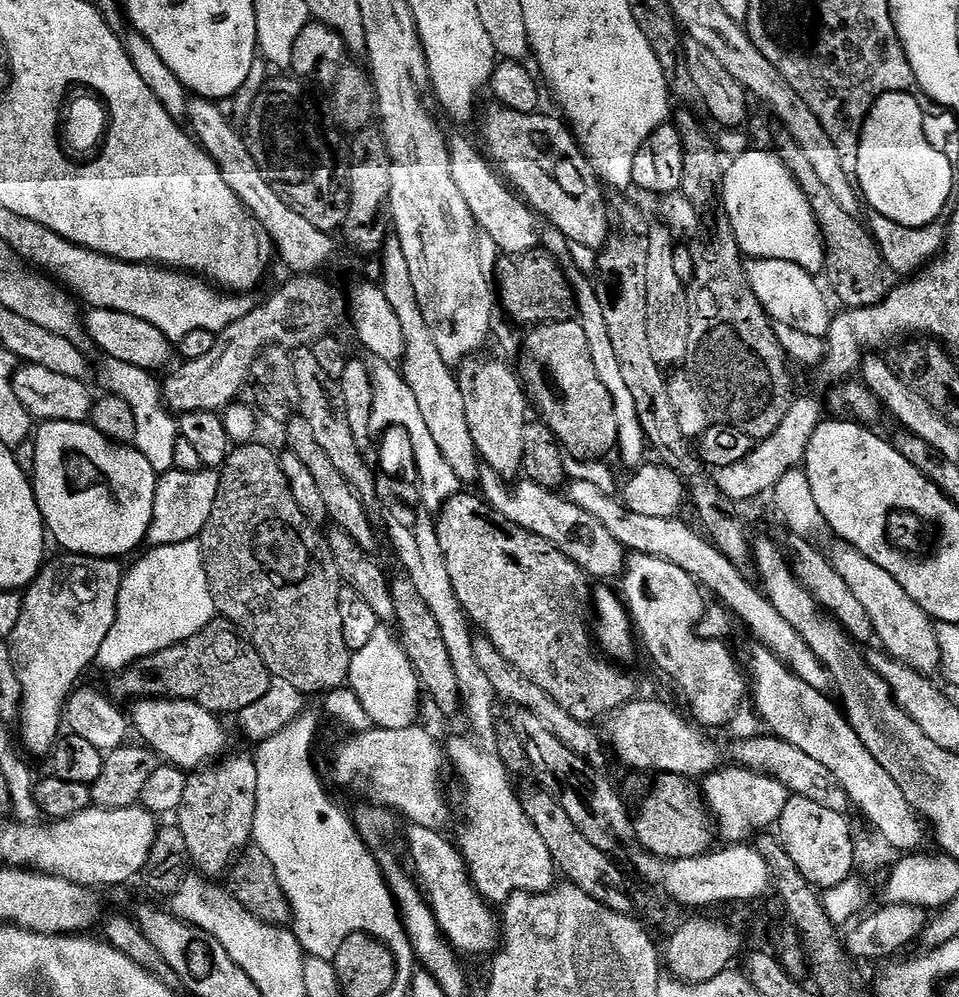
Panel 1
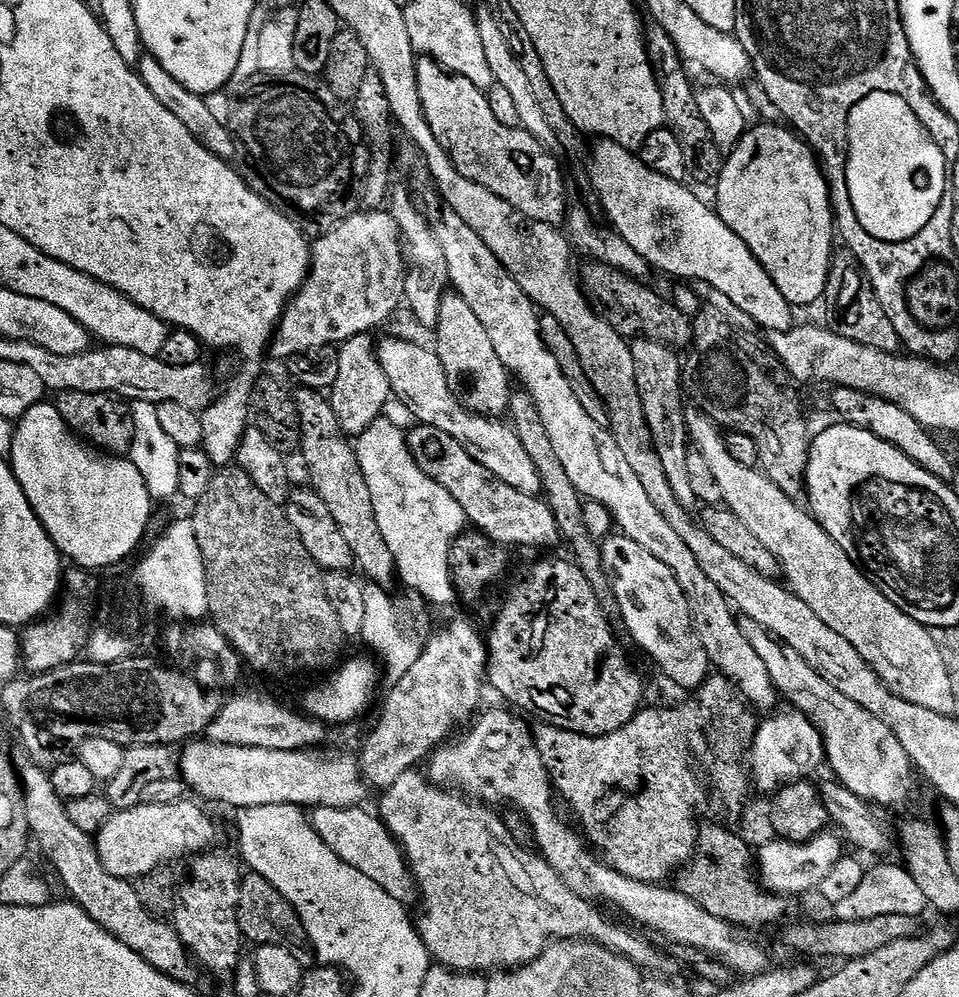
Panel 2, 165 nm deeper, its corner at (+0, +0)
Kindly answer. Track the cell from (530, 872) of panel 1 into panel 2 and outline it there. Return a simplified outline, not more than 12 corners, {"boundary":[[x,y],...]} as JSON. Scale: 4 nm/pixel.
{"boundary":[[423,771],[378,815],[456,972],[590,940],[656,952],[567,888],[499,811]]}

